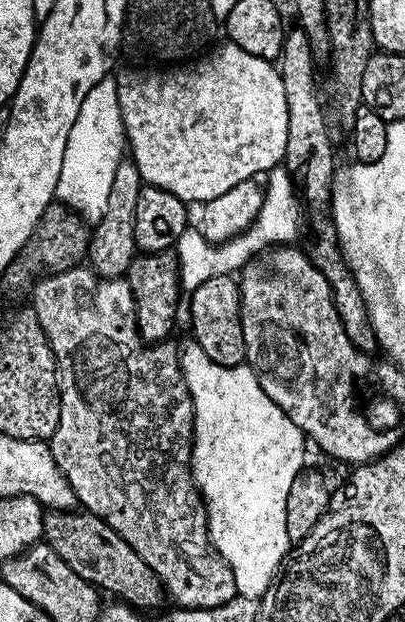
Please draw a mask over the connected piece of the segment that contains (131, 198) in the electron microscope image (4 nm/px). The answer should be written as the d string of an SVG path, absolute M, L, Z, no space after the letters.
M122 157L119 168L115 168L111 192L107 196L107 208L103 208L103 220L95 223L89 235L87 266L98 278L125 278L128 275L129 266L138 253L135 240L135 204L139 204L142 185L141 173L132 157Z

